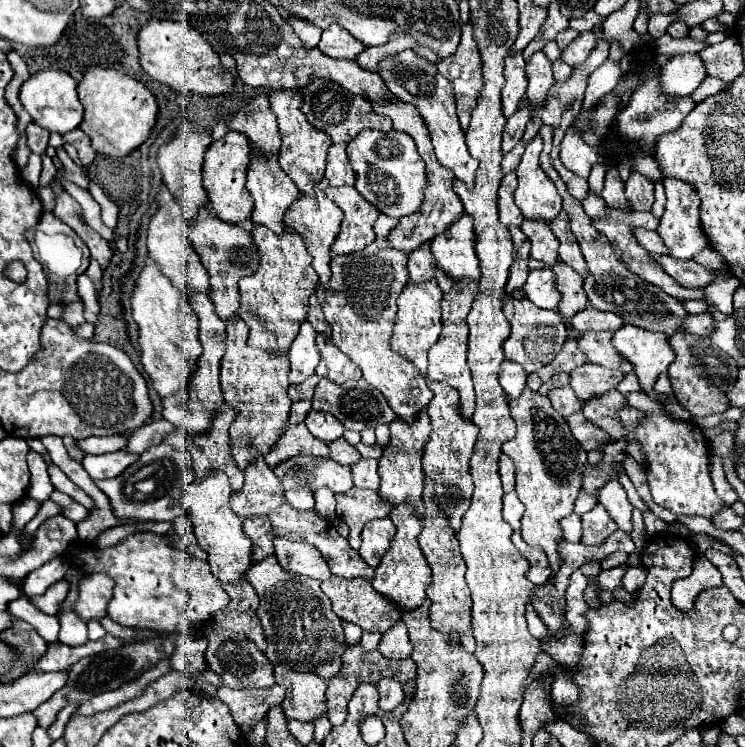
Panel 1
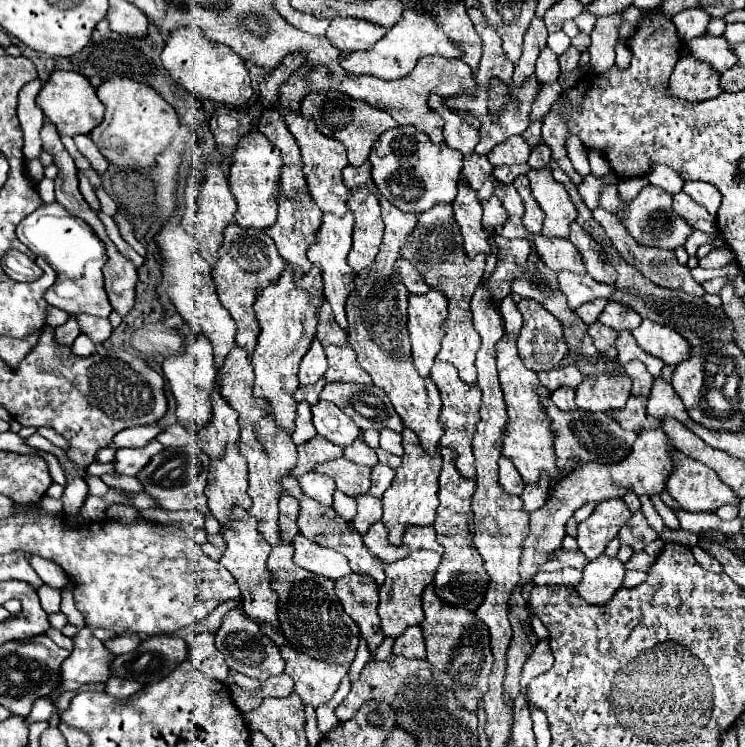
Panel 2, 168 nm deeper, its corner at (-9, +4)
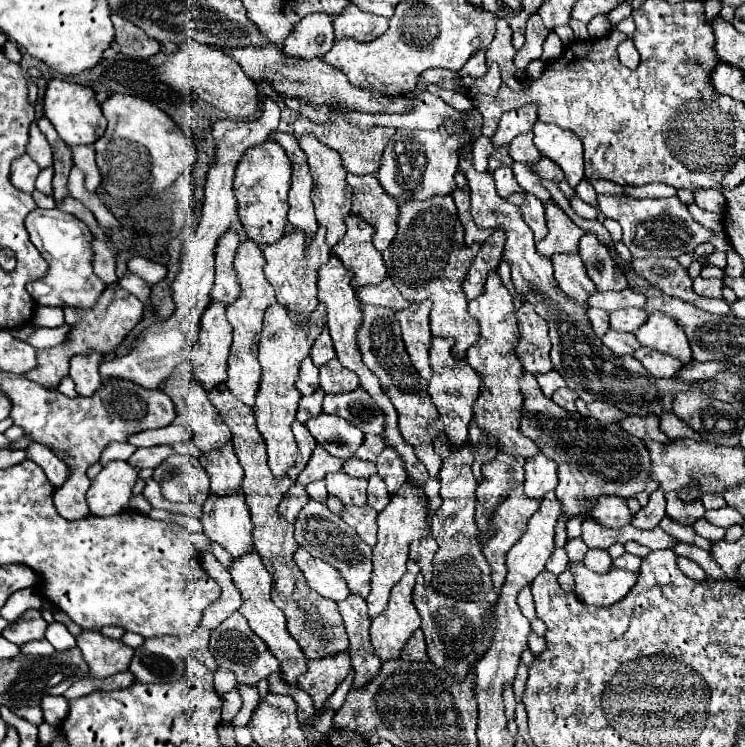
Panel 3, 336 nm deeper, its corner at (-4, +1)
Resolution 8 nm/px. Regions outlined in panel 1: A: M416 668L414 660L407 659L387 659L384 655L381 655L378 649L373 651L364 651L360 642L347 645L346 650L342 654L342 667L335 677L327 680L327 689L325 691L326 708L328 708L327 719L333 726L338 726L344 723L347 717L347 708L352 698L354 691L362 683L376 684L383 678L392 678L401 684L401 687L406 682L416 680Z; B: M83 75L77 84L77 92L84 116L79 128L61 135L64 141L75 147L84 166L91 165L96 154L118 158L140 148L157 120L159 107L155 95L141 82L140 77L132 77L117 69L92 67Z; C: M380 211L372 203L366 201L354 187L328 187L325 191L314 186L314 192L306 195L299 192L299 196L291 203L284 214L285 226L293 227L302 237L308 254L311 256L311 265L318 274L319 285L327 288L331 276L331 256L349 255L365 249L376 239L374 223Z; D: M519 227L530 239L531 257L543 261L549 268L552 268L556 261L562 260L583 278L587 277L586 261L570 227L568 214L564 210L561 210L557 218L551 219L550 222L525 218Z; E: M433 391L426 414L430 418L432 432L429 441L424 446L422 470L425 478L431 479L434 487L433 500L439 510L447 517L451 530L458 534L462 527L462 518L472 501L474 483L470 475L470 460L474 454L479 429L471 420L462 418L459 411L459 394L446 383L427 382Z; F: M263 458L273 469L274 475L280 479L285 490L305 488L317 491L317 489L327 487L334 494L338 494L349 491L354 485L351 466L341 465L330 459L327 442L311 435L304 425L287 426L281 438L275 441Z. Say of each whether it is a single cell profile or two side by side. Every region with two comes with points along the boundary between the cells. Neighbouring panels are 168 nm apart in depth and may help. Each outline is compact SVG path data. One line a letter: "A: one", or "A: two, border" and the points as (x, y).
A: one
B: two, border (78, 128), (89, 138), (91, 147), (97, 153)
C: two, border (323, 192), (342, 213), (339, 230), (330, 246), (331, 255)
D: two, border (549, 222), (548, 226), (558, 242), (557, 253), (559, 259)
E: one
F: two, border (328, 457), (297, 454), (286, 458), (272, 468)

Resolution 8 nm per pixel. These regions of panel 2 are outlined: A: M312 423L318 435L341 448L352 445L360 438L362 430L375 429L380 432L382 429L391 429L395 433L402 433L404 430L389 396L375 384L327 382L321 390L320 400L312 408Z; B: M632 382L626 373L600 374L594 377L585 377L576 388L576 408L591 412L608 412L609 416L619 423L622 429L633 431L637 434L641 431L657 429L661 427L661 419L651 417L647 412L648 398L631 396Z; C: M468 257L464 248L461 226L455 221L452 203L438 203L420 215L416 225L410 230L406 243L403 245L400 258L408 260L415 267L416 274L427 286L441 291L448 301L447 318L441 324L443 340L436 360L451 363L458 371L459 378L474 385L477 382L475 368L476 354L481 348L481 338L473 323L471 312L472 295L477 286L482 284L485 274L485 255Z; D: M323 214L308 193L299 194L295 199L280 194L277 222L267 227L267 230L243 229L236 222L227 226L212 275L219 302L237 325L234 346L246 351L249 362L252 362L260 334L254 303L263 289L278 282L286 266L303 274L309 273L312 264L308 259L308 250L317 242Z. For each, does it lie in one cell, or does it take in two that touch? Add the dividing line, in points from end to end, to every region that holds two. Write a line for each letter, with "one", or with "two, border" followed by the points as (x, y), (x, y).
A: two, border (320, 400), (327, 400), (338, 406), (361, 430)
B: two, border (630, 395), (621, 409), (608, 412)
C: one
D: two, border (265, 230), (264, 232), (271, 239), (279, 257), (286, 265)

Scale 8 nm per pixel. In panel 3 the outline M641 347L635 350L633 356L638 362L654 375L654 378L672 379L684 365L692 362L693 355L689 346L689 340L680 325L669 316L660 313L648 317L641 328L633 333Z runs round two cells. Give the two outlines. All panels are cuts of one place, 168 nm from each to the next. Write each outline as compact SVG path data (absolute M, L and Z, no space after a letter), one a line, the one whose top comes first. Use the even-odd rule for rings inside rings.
M660 313L650 315L646 323L633 334L641 347L670 354L678 358L683 365L692 362L693 355L689 340L682 327L669 316Z
M640 347L631 356L654 375L654 378L672 379L684 366L678 358L652 348Z

